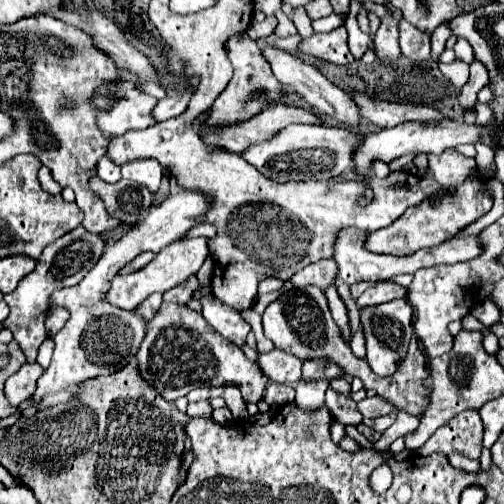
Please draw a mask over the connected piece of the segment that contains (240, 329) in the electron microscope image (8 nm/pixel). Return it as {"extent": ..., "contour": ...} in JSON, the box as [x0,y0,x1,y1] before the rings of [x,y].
{"extent":[202,297,250,349],"contour":[[[206,297],[202,303],[202,315],[222,337],[238,345],[240,349],[246,345],[246,337],[250,333],[250,325],[236,313],[234,309],[228,309],[224,303],[220,303],[216,297]]]}

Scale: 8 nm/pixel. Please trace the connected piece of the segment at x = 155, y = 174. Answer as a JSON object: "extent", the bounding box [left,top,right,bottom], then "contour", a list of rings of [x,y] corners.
{"extent":[122,161,162,193],"contour":[[[132,161],[128,165],[122,165],[122,179],[142,183],[152,193],[156,193],[162,179],[162,165],[158,161]]]}

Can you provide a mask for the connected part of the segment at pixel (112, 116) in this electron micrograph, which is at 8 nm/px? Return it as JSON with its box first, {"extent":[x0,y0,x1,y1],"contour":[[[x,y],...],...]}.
{"extent":[96,81,158,137],"contour":[[[120,81],[118,85],[112,85],[112,89],[116,91],[116,95],[120,95],[118,103],[112,103],[112,99],[106,93],[98,93],[96,95],[96,107],[100,109],[98,113],[98,127],[104,133],[104,137],[118,137],[124,135],[126,131],[138,131],[138,129],[148,129],[152,125],[156,125],[158,121],[152,117],[152,107],[156,107],[156,99],[146,95],[144,91],[140,91],[134,83],[130,81]]]}

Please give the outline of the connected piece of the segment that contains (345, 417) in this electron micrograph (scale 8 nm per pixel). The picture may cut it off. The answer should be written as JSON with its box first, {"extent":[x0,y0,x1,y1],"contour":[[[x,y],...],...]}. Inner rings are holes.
{"extent":[326,387,362,425],"contour":[[[328,387],[326,391],[326,405],[332,413],[332,417],[342,423],[342,425],[360,425],[362,421],[362,413],[358,411],[358,403],[350,397],[344,397],[340,393],[336,393],[334,389]]]}

